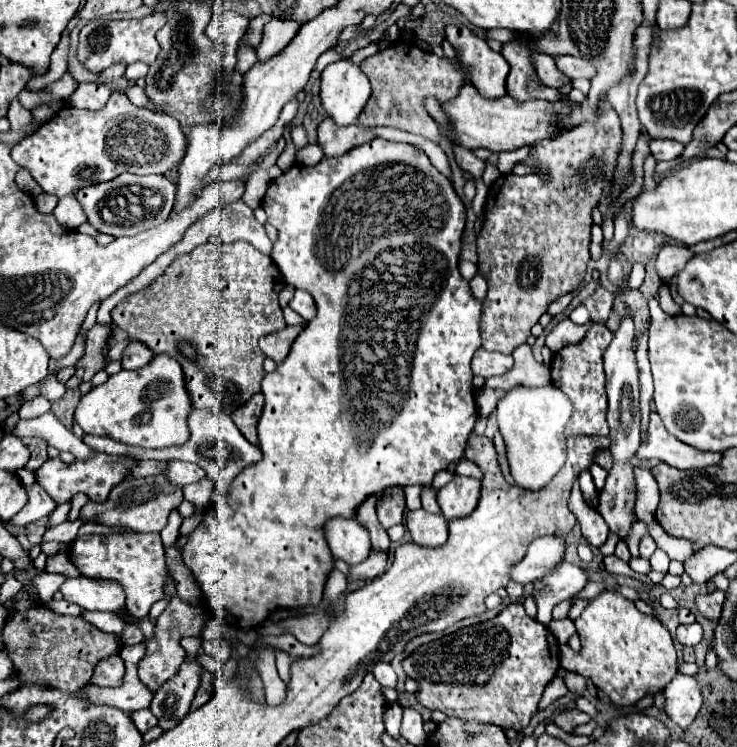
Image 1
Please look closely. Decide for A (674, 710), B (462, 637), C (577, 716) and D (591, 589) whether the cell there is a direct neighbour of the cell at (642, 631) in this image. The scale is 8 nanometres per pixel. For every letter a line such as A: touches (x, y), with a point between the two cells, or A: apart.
A: touches (669, 681)
B: touches (558, 655)
C: apart
D: touches (598, 594)

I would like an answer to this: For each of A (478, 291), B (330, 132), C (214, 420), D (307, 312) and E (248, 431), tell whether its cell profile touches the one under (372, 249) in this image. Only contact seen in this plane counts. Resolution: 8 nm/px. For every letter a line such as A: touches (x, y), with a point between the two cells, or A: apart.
A: touches (472, 293)
B: touches (351, 149)
C: touches (247, 466)
D: touches (313, 300)
E: touches (259, 417)

